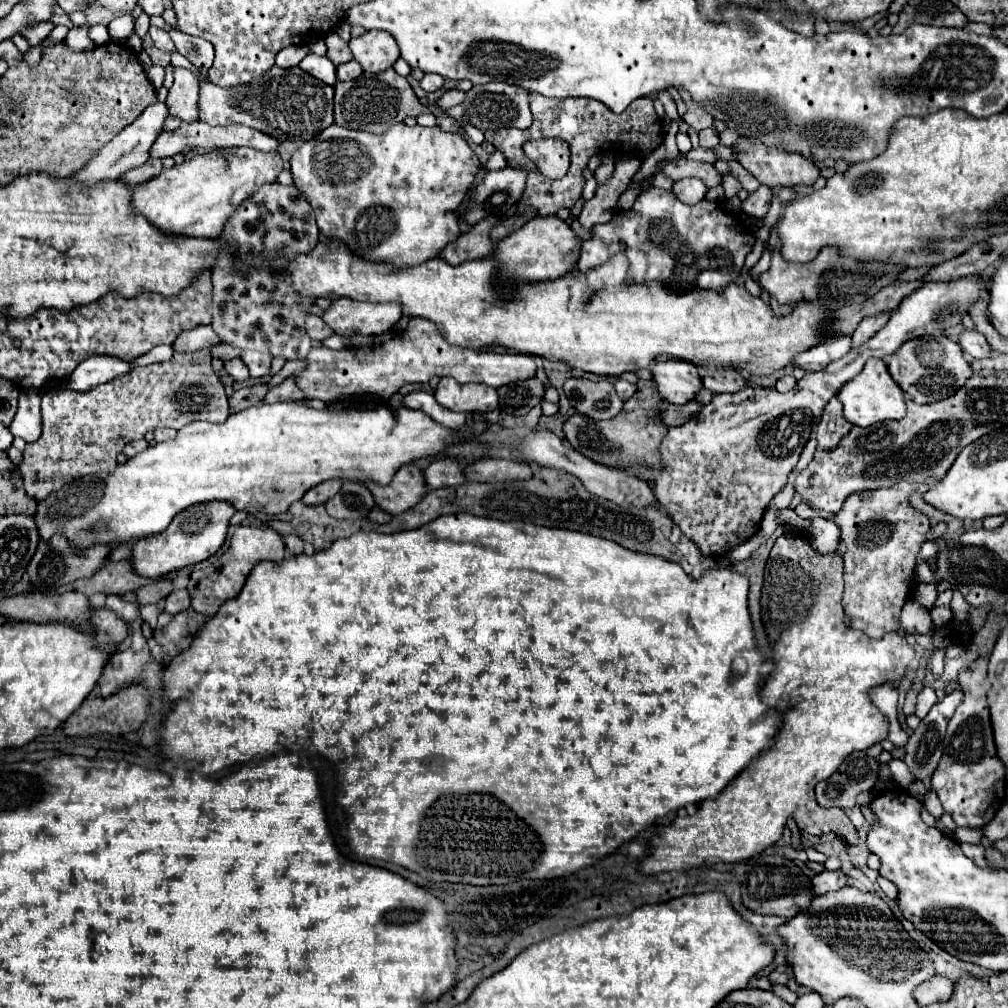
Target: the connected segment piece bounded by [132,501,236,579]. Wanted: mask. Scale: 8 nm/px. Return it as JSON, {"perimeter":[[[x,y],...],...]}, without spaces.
{"perimeter":[[[210,501],[206,505],[192,505],[180,511],[172,519],[172,525],[168,525],[168,529],[152,537],[142,537],[138,543],[132,545],[132,561],[134,561],[136,573],[140,573],[142,577],[158,579],[170,571],[208,559],[222,547],[228,533],[230,517],[234,513],[236,509],[232,509],[228,501]]]}

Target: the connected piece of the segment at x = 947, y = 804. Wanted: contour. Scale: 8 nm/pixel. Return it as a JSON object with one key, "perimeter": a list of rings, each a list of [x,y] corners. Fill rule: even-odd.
{"perimeter":[[[978,657],[968,667],[960,669],[958,683],[960,683],[960,691],[964,693],[964,699],[956,707],[956,713],[952,715],[952,719],[948,721],[948,731],[946,731],[946,739],[944,739],[944,755],[932,775],[932,789],[938,793],[944,811],[954,819],[954,823],[958,827],[978,827],[980,829],[998,813],[1000,805],[1004,805],[1006,783],[1004,783],[1002,775],[1004,775],[1006,767],[998,759],[996,747],[994,747],[990,713],[988,713],[988,703],[986,703],[986,695],[990,689],[990,681],[986,677],[986,667],[988,667],[988,659]]]}

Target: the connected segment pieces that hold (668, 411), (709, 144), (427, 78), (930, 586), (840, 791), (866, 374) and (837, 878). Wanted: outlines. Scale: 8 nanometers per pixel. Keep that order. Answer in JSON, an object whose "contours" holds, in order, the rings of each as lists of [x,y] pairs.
{"contours":[[[[688,401],[686,405],[678,407],[678,405],[668,405],[664,411],[662,411],[662,417],[664,417],[664,423],[668,427],[678,427],[678,425],[684,425],[686,421],[690,421],[694,415],[698,415],[702,411],[702,405],[698,401]]],[[[708,127],[704,131],[700,131],[700,147],[704,149],[714,149],[718,145],[718,133],[714,131],[714,127]]],[[[426,73],[424,75],[424,79],[420,81],[420,85],[422,85],[422,89],[426,91],[426,93],[432,93],[432,91],[438,91],[438,89],[442,89],[444,87],[444,77],[442,75],[434,75],[434,73]]],[[[920,583],[916,587],[916,597],[914,599],[924,607],[932,607],[932,603],[934,603],[934,587],[936,587],[936,583]]],[[[862,751],[844,759],[844,763],[816,785],[816,799],[822,807],[854,807],[856,795],[870,791],[878,777],[878,761]]],[[[868,359],[862,373],[848,381],[844,389],[840,389],[838,399],[844,403],[844,417],[848,423],[858,427],[870,427],[878,421],[896,419],[900,421],[906,415],[906,401],[904,391],[896,385],[896,381],[890,377],[888,367],[882,359]]],[[[822,871],[812,879],[814,895],[824,895],[830,891],[838,891],[848,883],[848,877],[842,871]]]]}

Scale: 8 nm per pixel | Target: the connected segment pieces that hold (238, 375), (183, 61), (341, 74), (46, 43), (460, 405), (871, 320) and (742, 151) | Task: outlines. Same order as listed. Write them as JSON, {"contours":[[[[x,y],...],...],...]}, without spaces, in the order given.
{"contours":[[[[230,359],[224,363],[224,369],[228,375],[232,375],[236,381],[246,381],[250,379],[248,375],[248,367],[242,363],[242,359]]],[[[174,52],[171,54],[170,63],[176,67],[186,68],[186,69],[190,70],[191,72],[199,72],[199,74],[203,78],[208,79],[207,72],[204,72],[201,69],[197,69],[196,67],[194,67],[194,65],[192,65],[188,61],[188,59],[186,59],[186,57],[184,57],[183,55],[181,55],[178,52]]],[[[348,61],[344,65],[338,65],[338,79],[340,81],[356,79],[356,77],[360,77],[360,73],[362,73],[362,67],[358,61]]],[[[56,25],[56,27],[50,31],[50,35],[42,41],[42,51],[46,51],[46,47],[50,47],[50,45],[62,43],[62,39],[66,37],[66,33],[68,33],[68,27],[66,27],[66,25]]],[[[452,377],[440,379],[434,391],[434,397],[442,407],[452,409],[452,411],[462,411],[462,413],[472,413],[472,411],[488,413],[498,407],[496,389],[484,383],[460,385]]],[[[882,313],[878,317],[868,317],[868,319],[860,321],[860,325],[856,327],[856,331],[852,333],[852,349],[860,347],[864,341],[868,341],[870,337],[874,337],[886,325],[888,317],[890,317],[888,313]]],[[[740,137],[736,143],[734,143],[734,153],[740,161],[740,165],[750,171],[760,183],[768,185],[768,187],[794,187],[794,185],[814,185],[814,181],[820,177],[820,169],[800,157],[798,153],[786,153],[782,149],[776,149],[776,147],[766,147],[758,141],[752,141],[752,139],[746,139],[746,137]]]]}

